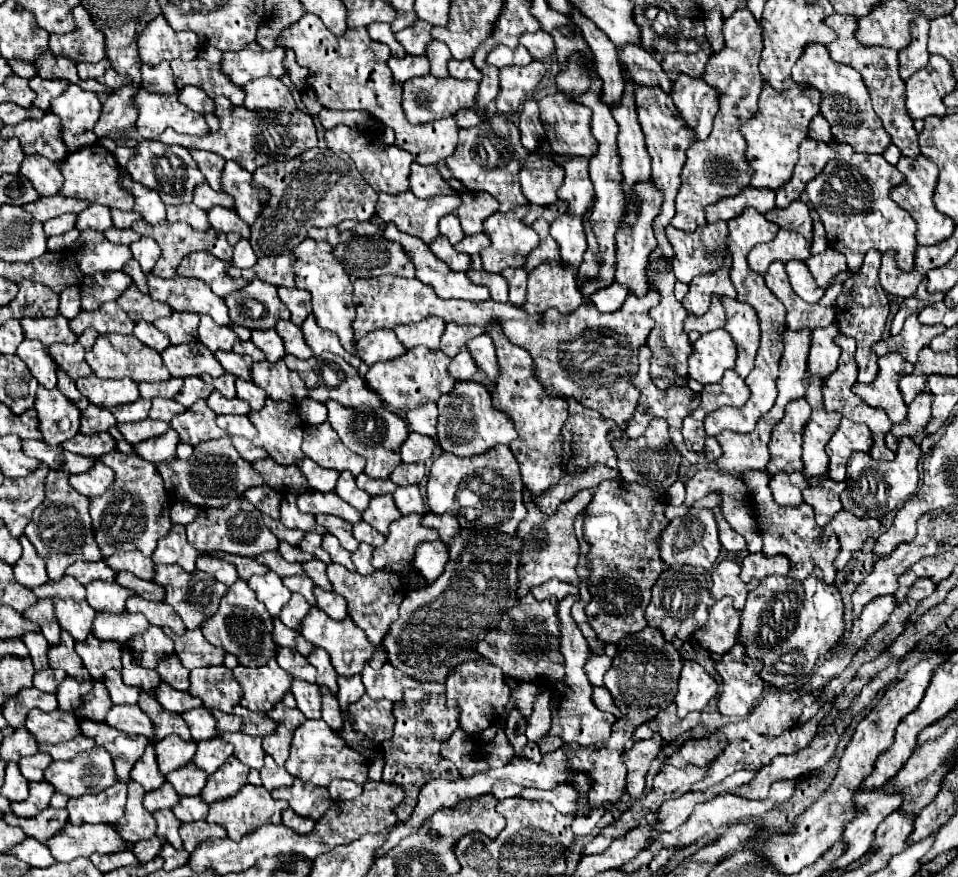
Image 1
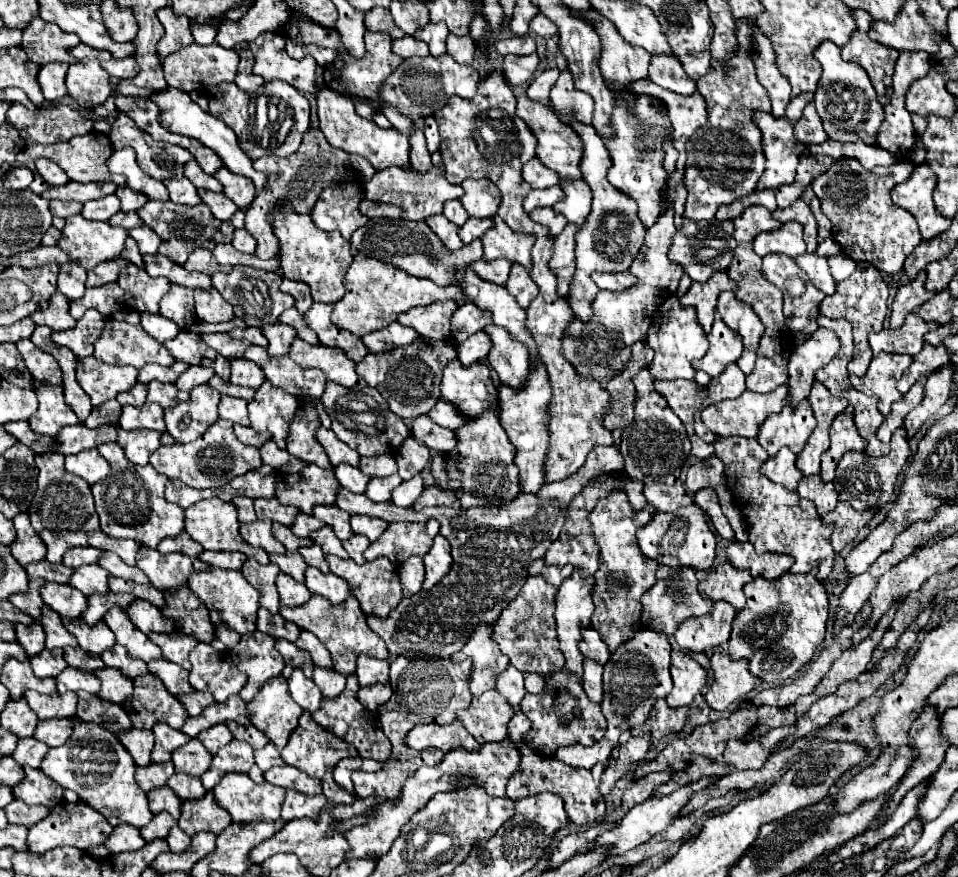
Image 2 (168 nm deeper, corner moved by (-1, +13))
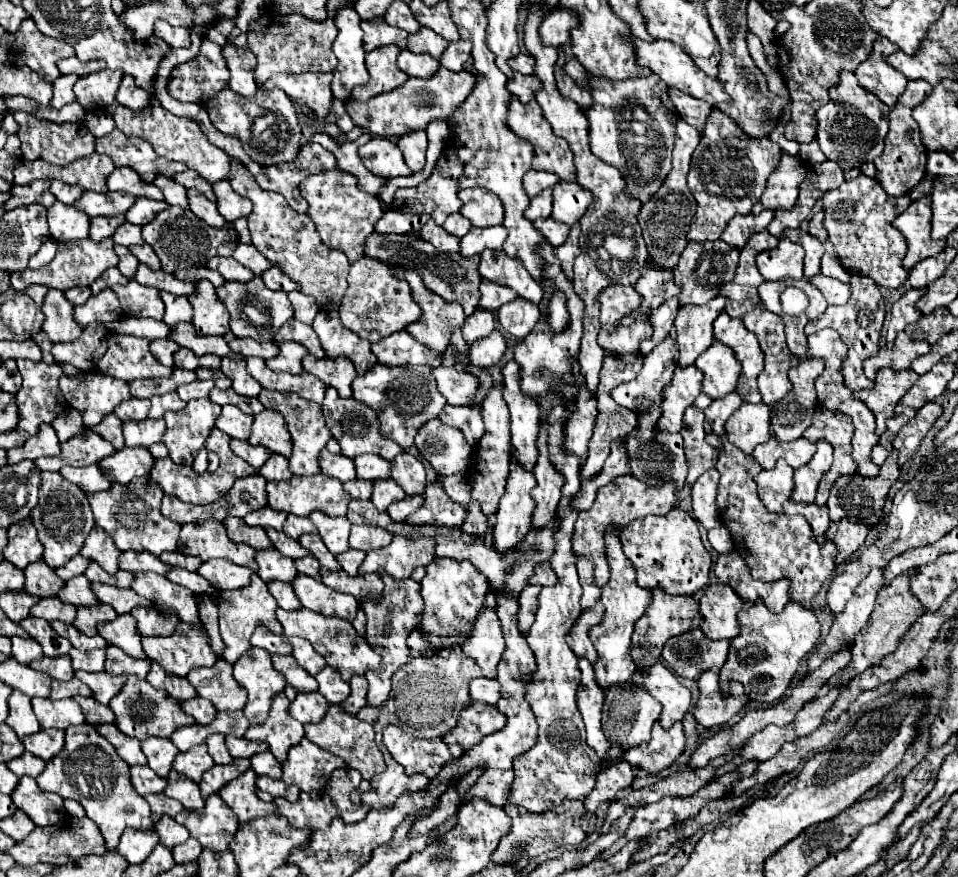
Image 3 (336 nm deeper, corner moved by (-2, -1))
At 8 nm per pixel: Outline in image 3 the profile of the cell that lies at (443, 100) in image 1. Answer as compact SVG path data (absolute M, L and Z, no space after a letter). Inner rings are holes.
M441 68L433 78L409 78L403 86L399 86L399 90L379 94L367 102L351 100L345 104L345 108L353 122L361 128L367 128L369 134L395 138L405 134L407 130L425 130L427 124L435 118L449 118L473 92L475 82L477 78L467 70L451 72L447 68Z

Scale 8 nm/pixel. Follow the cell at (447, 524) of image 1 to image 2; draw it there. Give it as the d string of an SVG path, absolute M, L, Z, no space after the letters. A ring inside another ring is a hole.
M426 486L418 502L414 502L416 510L422 510L426 506L450 506L454 510L460 508L458 498L450 490L442 490L440 486Z

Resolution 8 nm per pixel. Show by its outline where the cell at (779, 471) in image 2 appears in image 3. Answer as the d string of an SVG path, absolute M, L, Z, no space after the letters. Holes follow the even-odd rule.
M779 460L773 470L763 470L757 478L757 492L763 502L763 506L769 512L781 512L783 502L791 498L793 490L793 468L787 466L787 462Z

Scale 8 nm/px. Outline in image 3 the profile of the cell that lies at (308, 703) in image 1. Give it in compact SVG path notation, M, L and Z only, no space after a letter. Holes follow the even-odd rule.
M311 692L311 694L297 694L295 702L289 708L289 714L299 720L301 724L309 724L309 722L321 722L327 710L327 700L323 698L323 694L319 692Z

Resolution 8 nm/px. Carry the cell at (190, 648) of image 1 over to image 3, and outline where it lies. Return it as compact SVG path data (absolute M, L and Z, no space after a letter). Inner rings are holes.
M137 572L131 588L139 596L145 596L145 598L157 602L159 606L163 606L167 610L175 610L179 614L179 620L191 622L191 624L199 622L197 600L191 594L191 590L187 590L183 586L175 586L165 576L153 574L153 572Z

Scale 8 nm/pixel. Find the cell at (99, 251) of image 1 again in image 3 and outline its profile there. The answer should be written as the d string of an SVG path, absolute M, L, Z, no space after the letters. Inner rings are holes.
M91 238L87 240L75 240L75 242L63 242L57 248L55 258L51 260L51 264L37 268L37 270L21 270L21 272L13 272L11 274L11 286L17 292L25 292L29 286L33 284L43 284L47 288L55 288L55 290L69 290L73 286L91 286L95 282L95 278L99 278L107 268L117 266L117 254L113 250L113 240L107 238L103 242L93 242Z

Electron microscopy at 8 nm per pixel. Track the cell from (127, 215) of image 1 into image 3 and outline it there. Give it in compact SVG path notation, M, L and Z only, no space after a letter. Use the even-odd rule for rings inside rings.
M137 198L135 206L125 216L127 216L129 222L145 226L149 220L155 218L155 214L163 212L165 206L167 206L165 202L155 202L155 200L149 200L149 198Z

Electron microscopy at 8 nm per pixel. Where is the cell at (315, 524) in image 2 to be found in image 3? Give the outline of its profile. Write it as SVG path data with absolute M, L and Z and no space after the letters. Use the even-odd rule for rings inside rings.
M289 514L287 520L285 520L285 524L283 524L283 532L287 536L291 536L291 538L297 540L301 534L315 534L317 530L315 530L315 526L311 524L309 518L299 518L299 516Z

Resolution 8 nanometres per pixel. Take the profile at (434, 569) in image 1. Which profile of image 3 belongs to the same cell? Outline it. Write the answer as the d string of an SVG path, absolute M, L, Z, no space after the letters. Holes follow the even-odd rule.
M435 558L427 566L427 574L421 580L421 596L425 600L425 618L421 622L423 640L431 650L453 650L467 642L473 632L479 610L485 606L489 592L489 580L469 560Z

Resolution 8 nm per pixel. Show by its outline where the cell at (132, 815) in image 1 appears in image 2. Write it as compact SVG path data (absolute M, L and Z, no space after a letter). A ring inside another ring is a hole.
M104 732L104 736L86 742L88 746L84 746L84 752L76 758L68 758L68 744L80 744L80 740L70 738L64 746L50 748L50 752L44 756L40 770L46 776L50 776L62 788L74 790L80 800L106 816L112 826L126 822L136 828L144 828L154 818L154 814L148 810L146 794L136 784L134 760L130 760L130 754L126 752L126 748L122 748L118 738Z

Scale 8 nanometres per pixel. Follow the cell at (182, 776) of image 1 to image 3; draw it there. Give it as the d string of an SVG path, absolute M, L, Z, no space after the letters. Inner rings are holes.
M203 744L203 746L195 746L195 748L187 750L187 752L177 754L173 770L179 770L181 774L187 774L193 782L199 782L203 772L207 772L211 766L215 766L215 762L209 756L207 746Z

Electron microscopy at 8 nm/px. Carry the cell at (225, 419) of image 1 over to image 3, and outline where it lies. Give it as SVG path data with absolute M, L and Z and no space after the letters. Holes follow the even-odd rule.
M223 406L219 418L215 420L215 426L219 430L223 430L225 434L229 434L231 438L239 438L239 440L247 440L251 434L251 426L253 426L253 416L241 412L239 408L233 406Z

